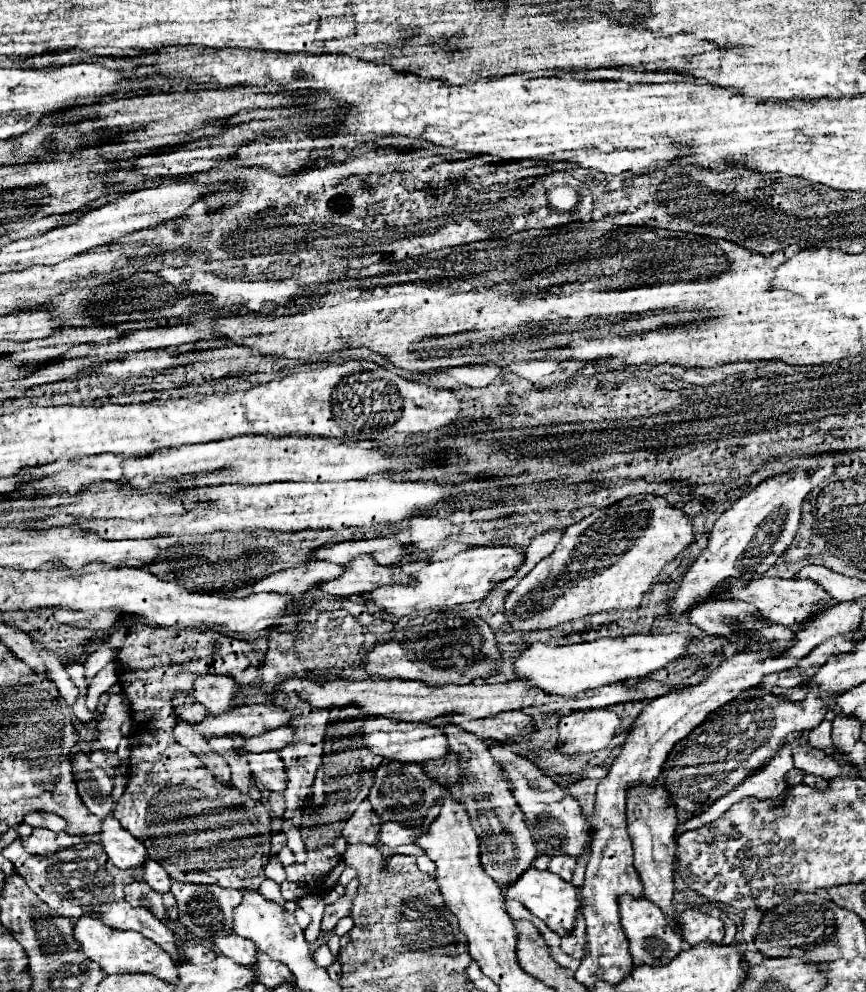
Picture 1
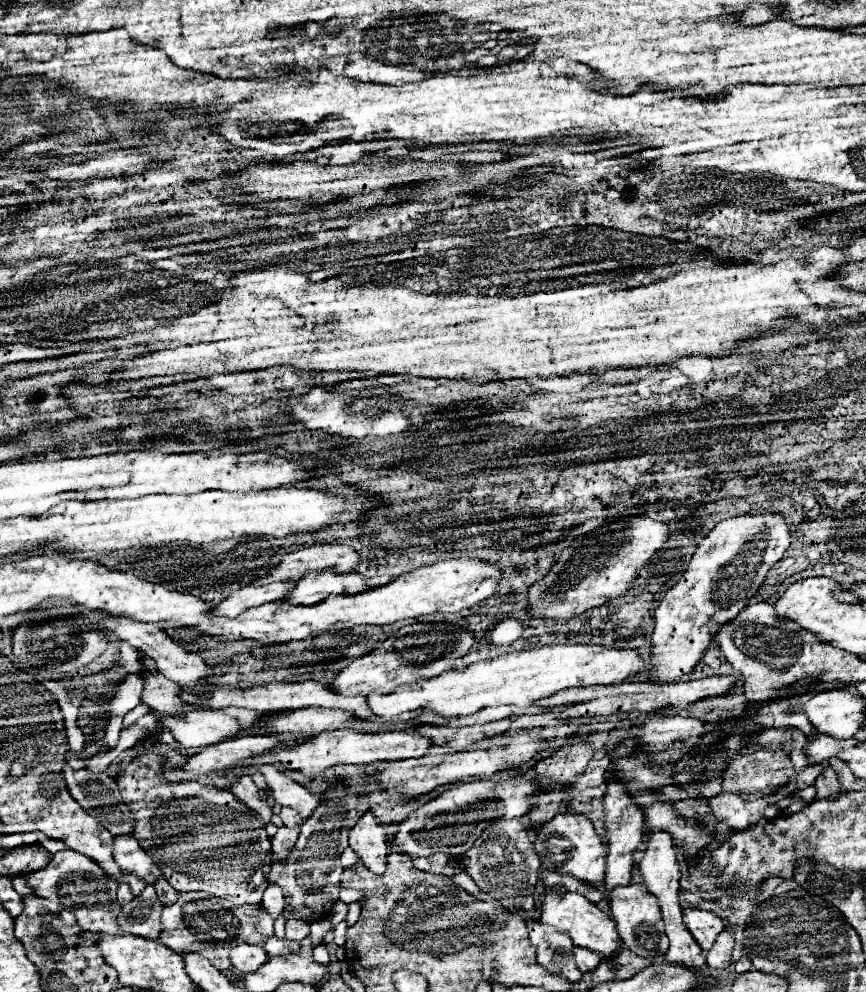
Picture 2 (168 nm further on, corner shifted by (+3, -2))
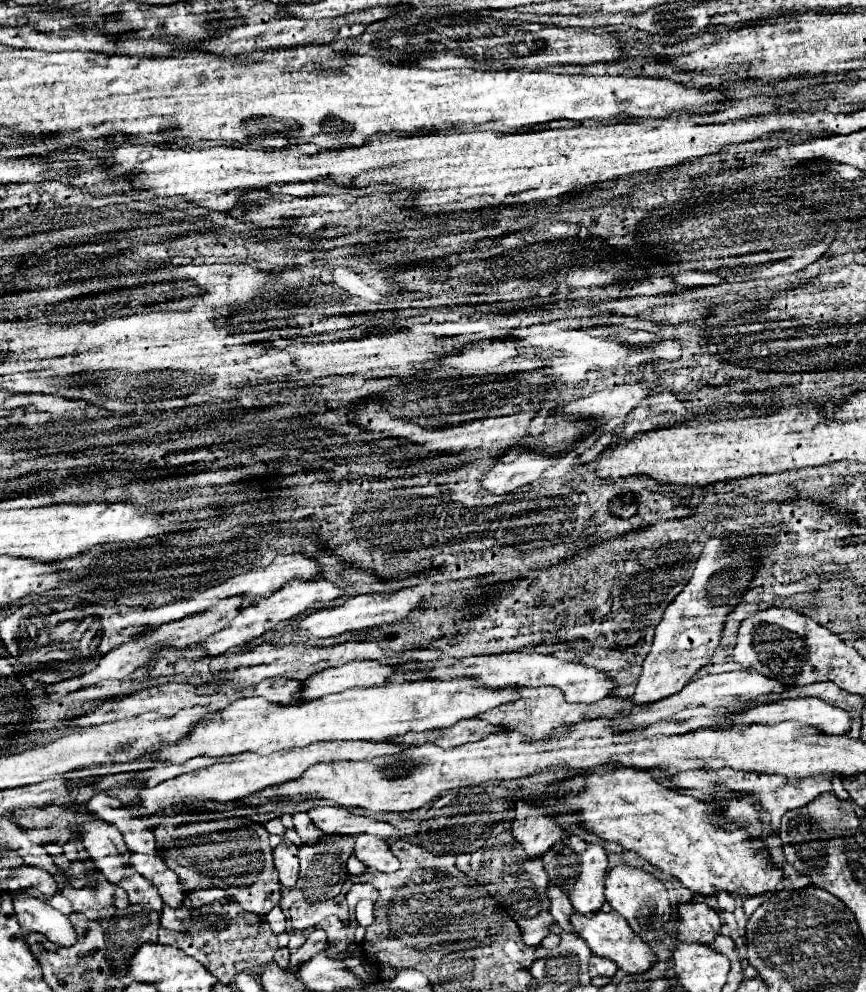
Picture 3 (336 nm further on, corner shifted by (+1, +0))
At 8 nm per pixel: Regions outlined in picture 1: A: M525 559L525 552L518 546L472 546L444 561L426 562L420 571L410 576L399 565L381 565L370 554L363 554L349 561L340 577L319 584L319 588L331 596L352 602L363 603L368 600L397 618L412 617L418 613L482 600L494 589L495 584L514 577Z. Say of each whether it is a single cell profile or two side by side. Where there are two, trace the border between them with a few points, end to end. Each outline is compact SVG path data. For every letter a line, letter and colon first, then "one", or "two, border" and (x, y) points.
A: two, border (414, 576), (414, 581), (410, 585), (394, 583), (377, 586), (366, 596), (367, 599)

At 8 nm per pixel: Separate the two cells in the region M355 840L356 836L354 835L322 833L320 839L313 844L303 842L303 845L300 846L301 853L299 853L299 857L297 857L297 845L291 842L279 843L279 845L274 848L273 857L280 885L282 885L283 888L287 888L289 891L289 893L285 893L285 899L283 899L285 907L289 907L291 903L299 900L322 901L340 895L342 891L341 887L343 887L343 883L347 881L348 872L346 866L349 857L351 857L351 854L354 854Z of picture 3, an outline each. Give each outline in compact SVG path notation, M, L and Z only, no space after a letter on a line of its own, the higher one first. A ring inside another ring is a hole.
M321 834L320 839L313 844L303 842L299 853L300 869L298 882L294 887L288 888L285 893L285 907L299 900L322 901L340 895L343 883L347 881L347 861L354 854L356 836L342 834Z
M281 842L274 848L274 865L283 888L292 888L298 882L300 861L297 857L297 848L298 846L291 842Z

